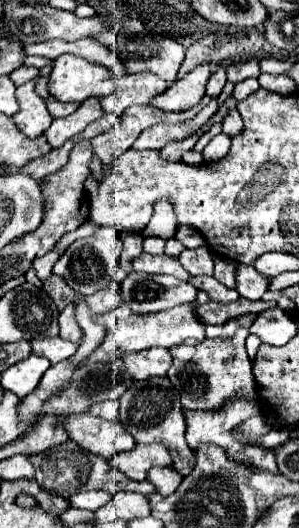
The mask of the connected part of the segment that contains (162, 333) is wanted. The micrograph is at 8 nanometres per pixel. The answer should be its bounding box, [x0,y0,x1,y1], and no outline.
[86,302,206,362]

